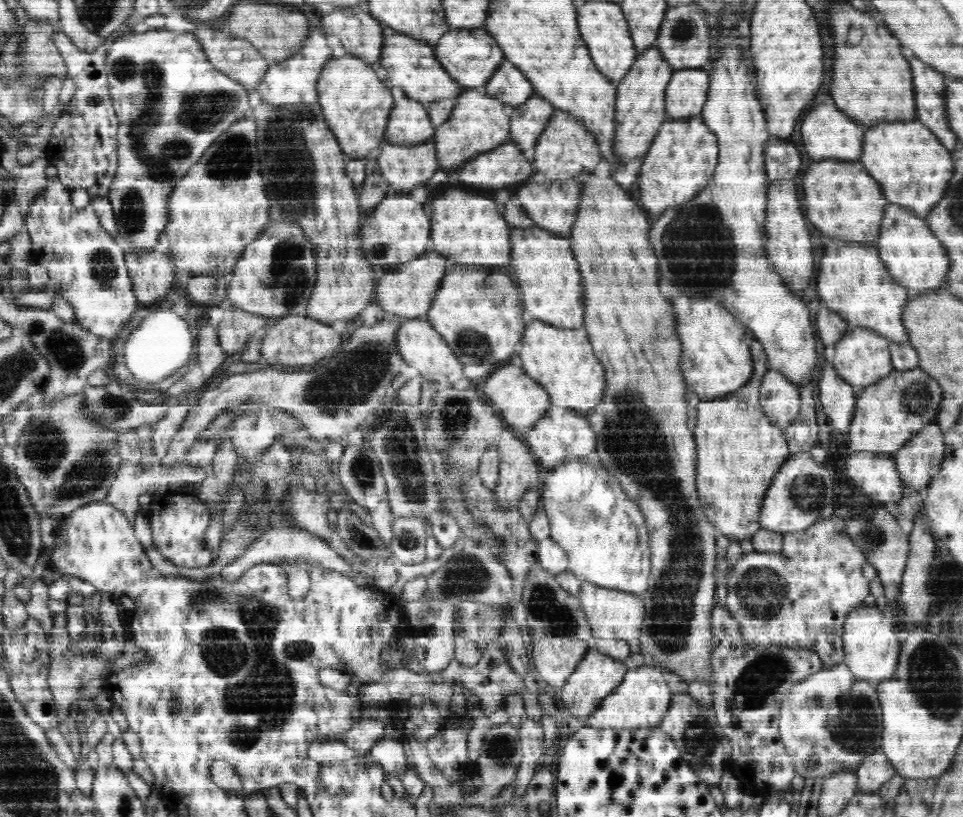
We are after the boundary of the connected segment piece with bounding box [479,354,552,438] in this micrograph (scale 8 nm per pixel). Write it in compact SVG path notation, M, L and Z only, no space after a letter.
M512 356L512 359L503 368L498 368L496 372L492 372L488 378L479 386L482 394L486 394L486 398L490 400L490 404L494 404L504 418L504 424L512 426L514 434L526 438L526 434L532 430L532 426L543 418L544 414L552 405L548 391L536 381L529 377L523 370L522 360L517 356Z

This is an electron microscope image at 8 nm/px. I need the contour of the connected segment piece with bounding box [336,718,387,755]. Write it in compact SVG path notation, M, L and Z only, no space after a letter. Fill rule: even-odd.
M363 719L352 726L352 730L336 736L338 741L343 741L358 754L365 754L385 738L387 726L376 719Z

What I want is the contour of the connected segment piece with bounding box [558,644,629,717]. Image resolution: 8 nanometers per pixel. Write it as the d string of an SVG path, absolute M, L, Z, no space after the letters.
M593 644L583 660L575 668L574 672L566 680L566 684L559 689L559 699L563 707L570 710L570 714L576 716L592 716L603 704L604 698L620 686L629 668L622 662L598 652Z

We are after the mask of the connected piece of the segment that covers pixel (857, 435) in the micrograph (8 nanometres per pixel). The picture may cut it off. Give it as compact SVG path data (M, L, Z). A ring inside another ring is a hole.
M924 369L894 370L871 386L857 391L855 416L847 442L854 452L887 455L899 451L918 432L934 423L943 400L943 388Z

